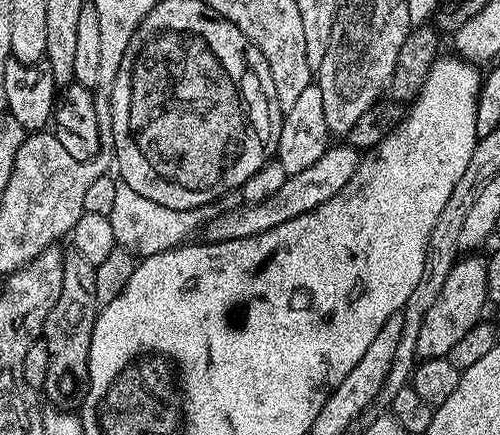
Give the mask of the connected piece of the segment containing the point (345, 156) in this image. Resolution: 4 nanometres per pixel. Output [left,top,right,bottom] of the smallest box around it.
[205,144,361,242]

